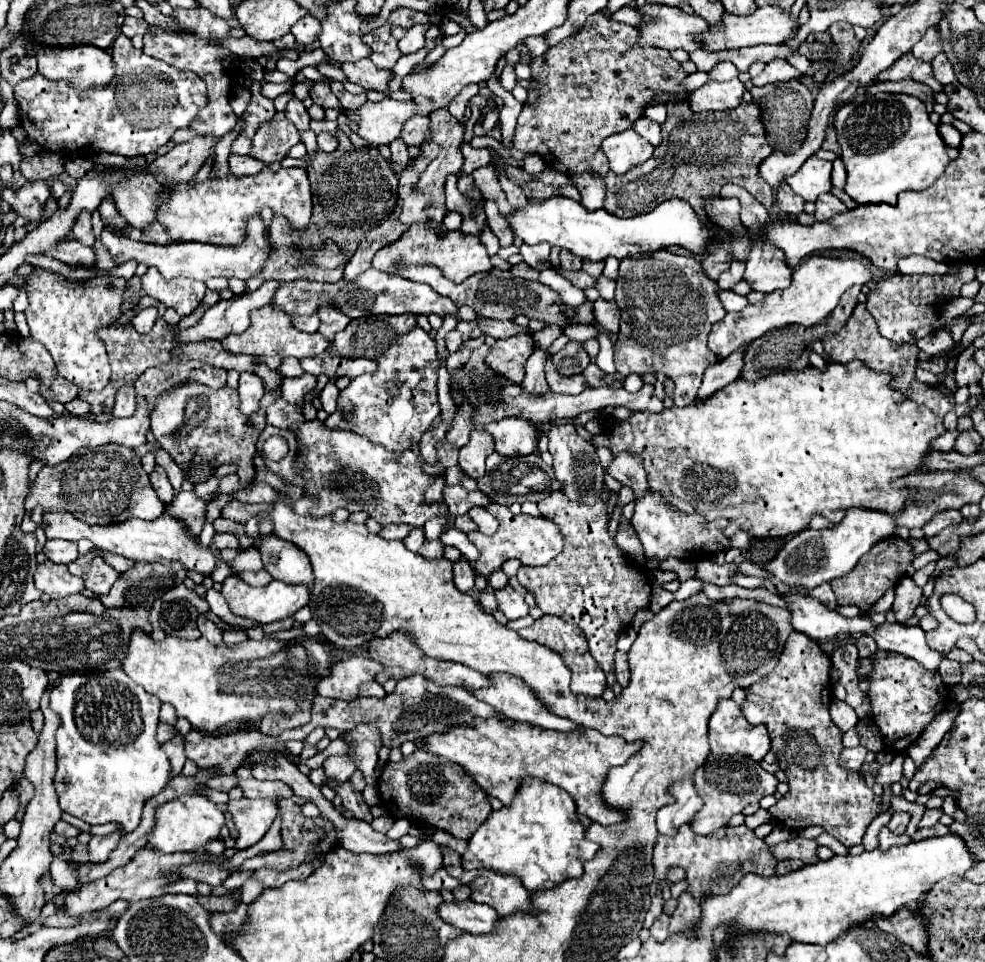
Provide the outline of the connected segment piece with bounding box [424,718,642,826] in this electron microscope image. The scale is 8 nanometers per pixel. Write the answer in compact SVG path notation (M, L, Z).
M480 718L472 726L454 726L454 730L448 730L446 734L430 734L424 738L426 752L446 756L460 764L486 794L496 796L506 806L512 802L522 778L532 776L566 790L576 802L578 812L602 826L624 820L622 812L608 808L600 800L600 788L606 774L612 766L624 764L640 748L642 740L626 742L622 736L602 736L600 732L586 728L580 728L578 734L562 734L508 718L506 722L502 722L502 718Z

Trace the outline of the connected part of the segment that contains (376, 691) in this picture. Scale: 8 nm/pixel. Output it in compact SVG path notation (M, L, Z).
M376 680L362 684L362 690L360 690L360 696L376 696L376 698L382 698L384 694L386 694L384 688Z

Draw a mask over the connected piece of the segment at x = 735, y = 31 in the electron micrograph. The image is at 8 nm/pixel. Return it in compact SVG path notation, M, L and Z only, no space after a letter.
M762 6L750 16L734 16L730 12L722 14L720 26L710 26L698 42L702 42L704 50L720 52L720 50L732 50L732 48L744 48L744 46L756 46L756 44L784 44L788 38L794 38L794 22L786 10L778 10L778 6Z

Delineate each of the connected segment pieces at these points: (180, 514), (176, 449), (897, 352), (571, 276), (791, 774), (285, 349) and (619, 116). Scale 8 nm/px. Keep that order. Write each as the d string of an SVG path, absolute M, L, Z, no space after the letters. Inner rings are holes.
M180 492L176 494L174 502L166 508L166 512L172 518L180 518L180 522L186 522L190 534L198 536L204 526L204 508L206 508L206 500L196 498L194 492Z
M184 382L174 390L162 394L152 412L152 432L162 448L172 456L180 468L190 468L194 464L206 464L214 470L222 464L238 466L236 474L242 478L242 488L254 480L254 454L256 440L266 428L264 412L276 394L266 394L262 398L260 412L246 416L238 410L238 392L224 386L222 390L212 390L200 386L198 382Z
M858 304L850 316L850 320L846 322L846 326L836 332L836 334L830 334L828 338L822 340L824 344L824 352L828 354L830 360L834 362L850 362L854 358L862 360L868 368L876 370L876 372L890 372L892 374L892 382L890 382L890 388L894 390L900 390L906 398L918 402L918 404L924 404L928 408L934 410L934 414L938 414L940 418L944 418L950 410L952 410L952 402L948 396L944 396L938 388L930 388L922 382L918 382L914 378L914 368L916 368L916 360L918 360L918 348L916 344L896 344L896 342L890 342L886 340L880 332L878 332L878 324L874 322L874 318L870 316L870 312L866 310L864 304Z
M558 268L558 274L562 274L570 284L574 284L574 286L580 288L580 290L586 290L586 288L590 288L590 286L596 284L596 278L588 276L588 274L582 272L582 270L578 270L578 272L568 272L568 270L560 270L560 268Z
M792 632L780 654L778 666L766 678L744 690L746 698L740 710L750 724L766 724L772 752L778 756L778 766L788 776L790 790L768 810L770 816L792 830L822 826L848 848L862 842L866 828L880 812L882 796L874 794L858 772L838 766L842 732L828 714L832 702L830 666L830 656L818 642Z
M264 306L262 310L254 310L250 314L250 326L242 334L228 334L224 340L220 340L222 346L232 354L250 354L250 356L294 356L294 358L306 358L322 354L330 344L322 334L306 334L298 332L292 326L292 318L278 310Z
M600 12L586 20L580 34L534 58L530 70L528 98L518 116L514 148L542 156L550 168L566 176L592 170L604 178L610 168L602 154L602 140L632 128L650 104L660 102L656 96L678 94L684 98L688 94L682 86L688 72L670 52L640 48L634 26L602 18Z

